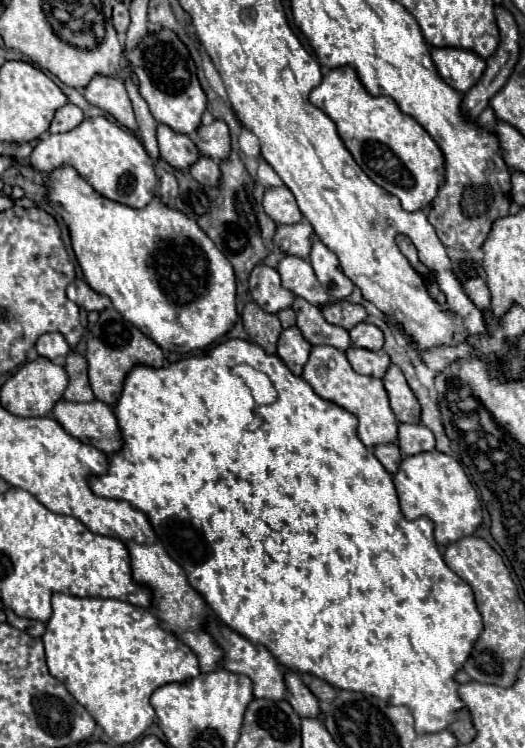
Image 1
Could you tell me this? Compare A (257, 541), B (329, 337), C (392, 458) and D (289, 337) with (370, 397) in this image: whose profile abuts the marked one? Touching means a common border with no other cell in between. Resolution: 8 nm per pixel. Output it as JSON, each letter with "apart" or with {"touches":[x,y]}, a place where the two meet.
{"A":{"touches":[339,406]},"B":{"touches":[330,345]},"C":{"touches":[384,443]},"D":{"touches":[307,360]}}

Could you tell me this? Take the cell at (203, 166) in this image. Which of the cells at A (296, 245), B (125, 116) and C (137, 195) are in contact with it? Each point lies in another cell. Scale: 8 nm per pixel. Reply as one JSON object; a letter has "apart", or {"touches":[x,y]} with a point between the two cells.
{"A":"apart","B":"apart","C":"apart"}

